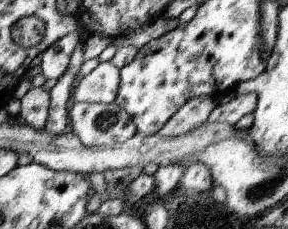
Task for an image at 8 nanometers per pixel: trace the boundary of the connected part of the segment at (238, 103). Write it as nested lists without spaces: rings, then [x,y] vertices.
[[[250,92],[244,96],[230,94],[222,98],[208,116],[208,124],[230,124],[234,126],[244,114],[252,114],[258,102],[258,94]]]

